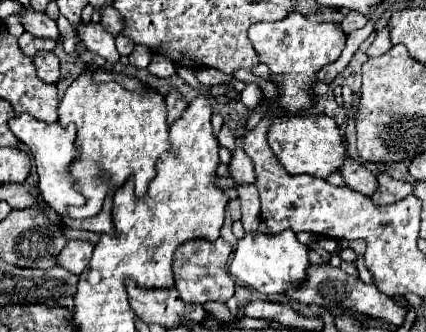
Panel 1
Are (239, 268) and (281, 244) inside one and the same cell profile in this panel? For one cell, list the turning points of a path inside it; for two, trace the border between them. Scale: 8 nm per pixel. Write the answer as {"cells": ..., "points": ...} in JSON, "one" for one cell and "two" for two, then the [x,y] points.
{"cells":"one","points":[[274,259]]}

